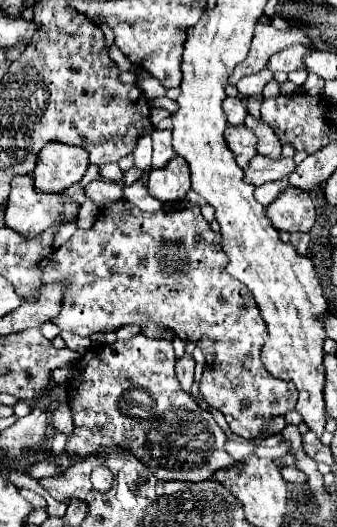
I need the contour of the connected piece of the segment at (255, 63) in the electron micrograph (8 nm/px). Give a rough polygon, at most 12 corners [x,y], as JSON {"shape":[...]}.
{"shape":[[259,23],[251,51],[229,83],[265,69],[269,57],[291,45],[311,47],[303,29],[279,31]]}

